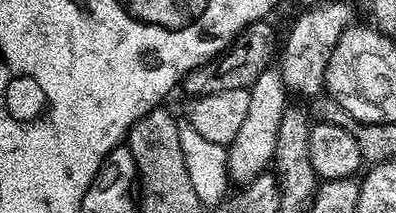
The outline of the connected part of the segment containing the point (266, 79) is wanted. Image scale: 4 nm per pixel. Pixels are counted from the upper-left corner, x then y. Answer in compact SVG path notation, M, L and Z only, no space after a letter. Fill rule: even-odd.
M267 68L255 77L249 87L248 112L240 130L231 140L226 152L226 172L238 184L247 184L273 163L276 148L276 132L280 132L280 120L288 108L288 91L282 83L282 75L277 69Z

